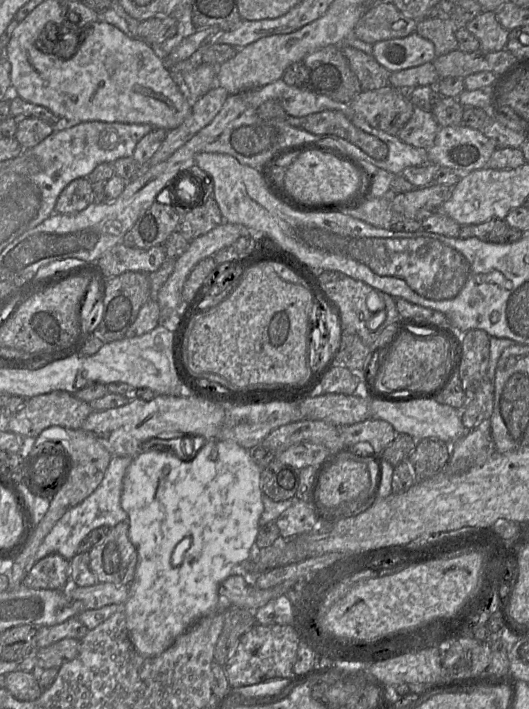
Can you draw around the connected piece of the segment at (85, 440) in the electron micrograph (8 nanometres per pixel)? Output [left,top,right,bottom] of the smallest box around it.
[8,426,112,590]

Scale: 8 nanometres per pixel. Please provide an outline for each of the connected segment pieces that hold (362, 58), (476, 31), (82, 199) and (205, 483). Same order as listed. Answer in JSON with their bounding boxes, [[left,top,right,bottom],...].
[[342,46,391,90],[465,11,509,52],[55,177,94,214],[120,439,264,657]]

